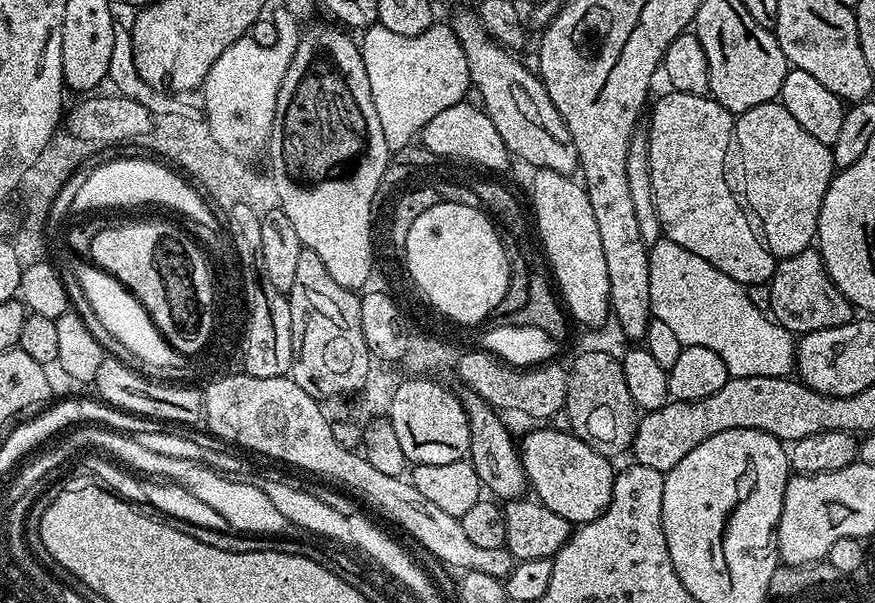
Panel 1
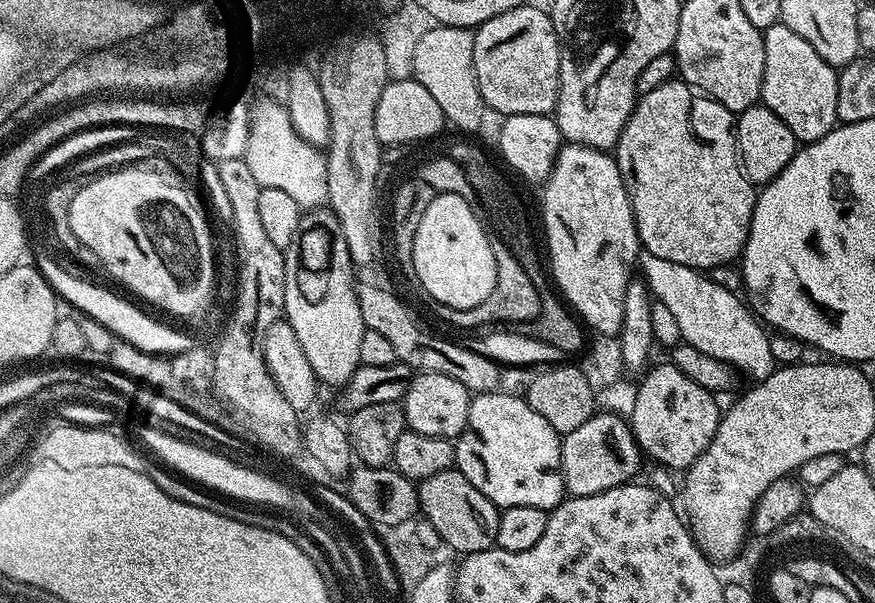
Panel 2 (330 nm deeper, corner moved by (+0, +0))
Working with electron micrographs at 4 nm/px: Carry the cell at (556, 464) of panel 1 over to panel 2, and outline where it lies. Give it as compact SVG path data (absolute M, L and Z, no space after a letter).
M504 391L482 392L469 399L468 425L455 441L455 467L501 510L510 506L538 506L545 510L557 508L566 498L564 475L560 473L561 433L556 432L554 426L538 414L538 410L530 407L523 395L511 396Z

